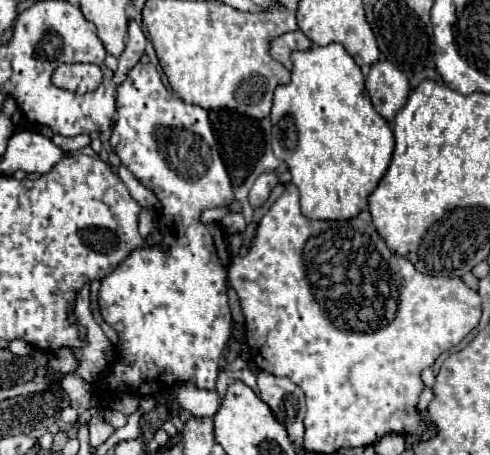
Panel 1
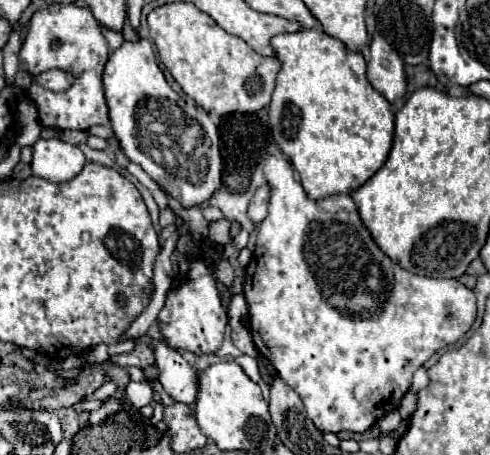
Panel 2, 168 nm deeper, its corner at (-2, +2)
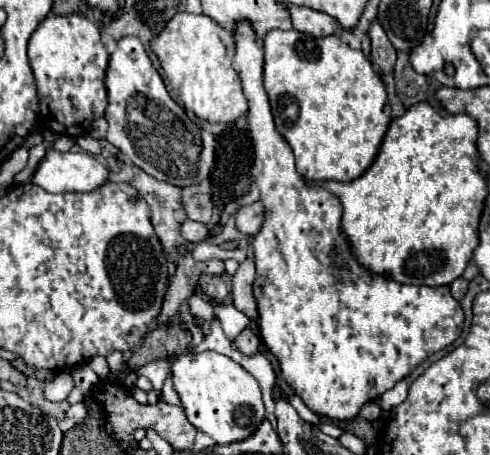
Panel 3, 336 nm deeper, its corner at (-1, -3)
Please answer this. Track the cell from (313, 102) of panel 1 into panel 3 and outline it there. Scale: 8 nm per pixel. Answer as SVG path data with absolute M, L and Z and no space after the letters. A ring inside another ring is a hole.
M295 29L269 31L263 37L263 47L265 89L269 93L271 111L279 133L293 147L297 171L307 181L353 181L361 177L373 163L391 121L385 85L379 73L373 71L371 61L359 49L351 49L335 35L331 35L331 39L311 37L309 33L299 33Z

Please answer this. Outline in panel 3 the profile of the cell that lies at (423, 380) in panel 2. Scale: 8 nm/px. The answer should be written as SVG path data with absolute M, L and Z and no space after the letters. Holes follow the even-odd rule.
M403 379L403 381L399 381L393 389L389 389L389 391L383 393L379 399L375 399L375 403L377 403L381 409L389 411L391 407L395 407L395 405L399 405L399 403L403 403L403 401L407 399L407 391L409 391L409 381Z

